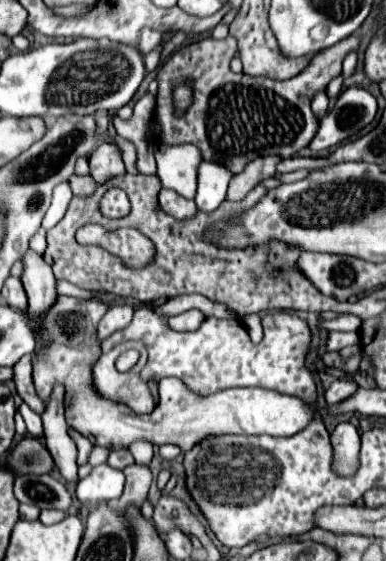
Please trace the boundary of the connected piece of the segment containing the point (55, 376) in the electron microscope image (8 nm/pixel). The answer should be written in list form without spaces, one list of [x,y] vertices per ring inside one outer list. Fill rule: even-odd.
[[[59,296],[57,304],[47,312],[43,326],[35,332],[37,350],[33,360],[33,382],[41,400],[49,400],[53,384],[65,386],[65,418],[71,428],[89,438],[95,446],[107,450],[127,448],[135,440],[149,440],[157,446],[177,444],[183,452],[191,450],[197,442],[209,436],[245,434],[245,436],[293,436],[321,414],[317,406],[305,404],[297,396],[281,394],[267,388],[227,388],[211,396],[193,394],[179,378],[163,378],[159,382],[159,402],[151,414],[135,414],[125,404],[99,398],[93,392],[91,366],[101,356],[97,342],[97,324],[107,312],[99,300],[79,300]]]

